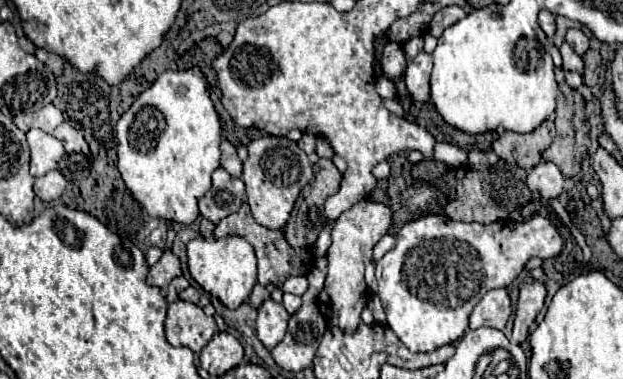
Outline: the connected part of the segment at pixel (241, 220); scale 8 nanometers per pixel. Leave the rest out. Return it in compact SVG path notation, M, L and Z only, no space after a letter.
M243 203L237 213L225 217L225 219L215 227L215 237L217 237L217 239L227 237L227 235L239 235L239 237L247 239L247 241L253 245L255 255L257 255L257 261L259 261L259 283L261 283L263 287L269 285L269 283L273 283L275 287L281 287L291 275L297 275L297 273L299 273L299 269L297 269L299 265L303 267L303 263L301 263L299 257L295 255L293 247L285 241L283 231L279 231L279 229L267 229L267 227L259 225L259 223L253 219L247 203Z

